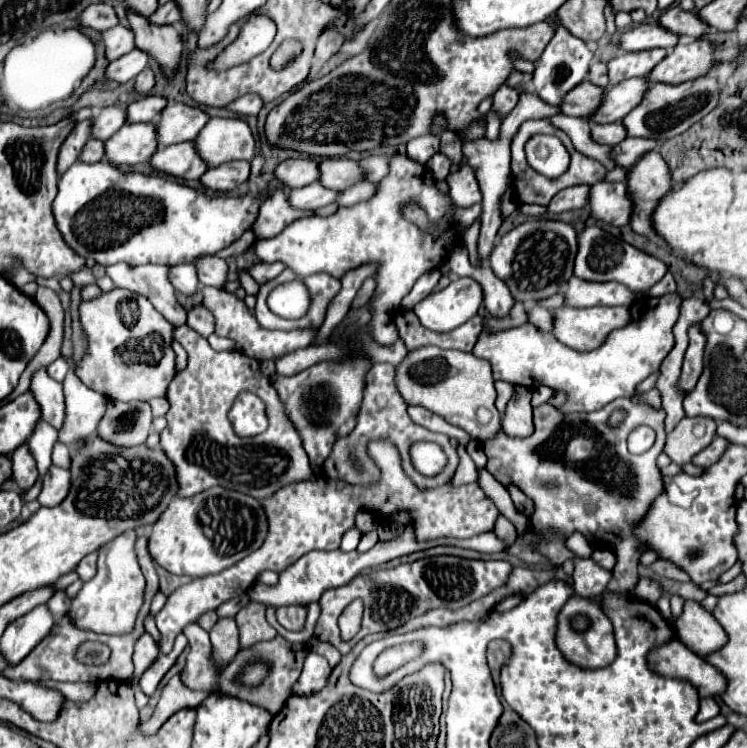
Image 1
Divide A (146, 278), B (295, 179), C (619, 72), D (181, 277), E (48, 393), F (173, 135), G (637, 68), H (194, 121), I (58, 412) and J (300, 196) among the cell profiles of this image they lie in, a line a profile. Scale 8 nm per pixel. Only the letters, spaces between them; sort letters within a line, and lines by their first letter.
A
B
C G
D
E I
F H
J

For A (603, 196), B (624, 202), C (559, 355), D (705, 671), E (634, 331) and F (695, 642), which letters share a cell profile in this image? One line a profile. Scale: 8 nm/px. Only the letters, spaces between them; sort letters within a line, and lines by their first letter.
A B
C E
D
F

